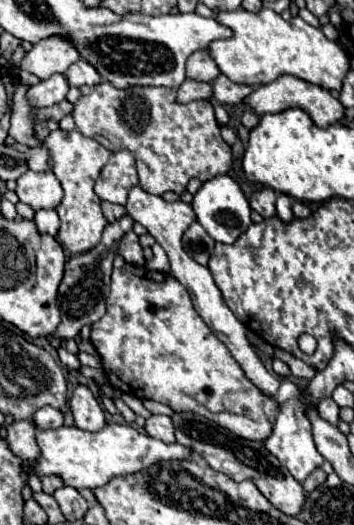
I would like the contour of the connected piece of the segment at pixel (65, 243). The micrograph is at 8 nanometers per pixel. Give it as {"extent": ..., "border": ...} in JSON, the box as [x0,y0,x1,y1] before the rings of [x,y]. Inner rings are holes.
{"extent":[43,128,109,254],"border":[[[61,128],[49,132],[49,136],[45,138],[43,144],[45,144],[45,148],[51,156],[53,174],[59,178],[59,182],[63,186],[63,200],[57,206],[57,212],[59,212],[59,218],[61,218],[61,228],[59,228],[57,240],[71,254],[87,252],[87,250],[91,250],[93,246],[99,244],[103,228],[107,226],[107,220],[101,214],[101,206],[99,206],[101,200],[93,192],[93,184],[95,184],[101,168],[109,160],[109,150],[103,148],[93,138],[85,138],[77,130],[63,132]]]}

